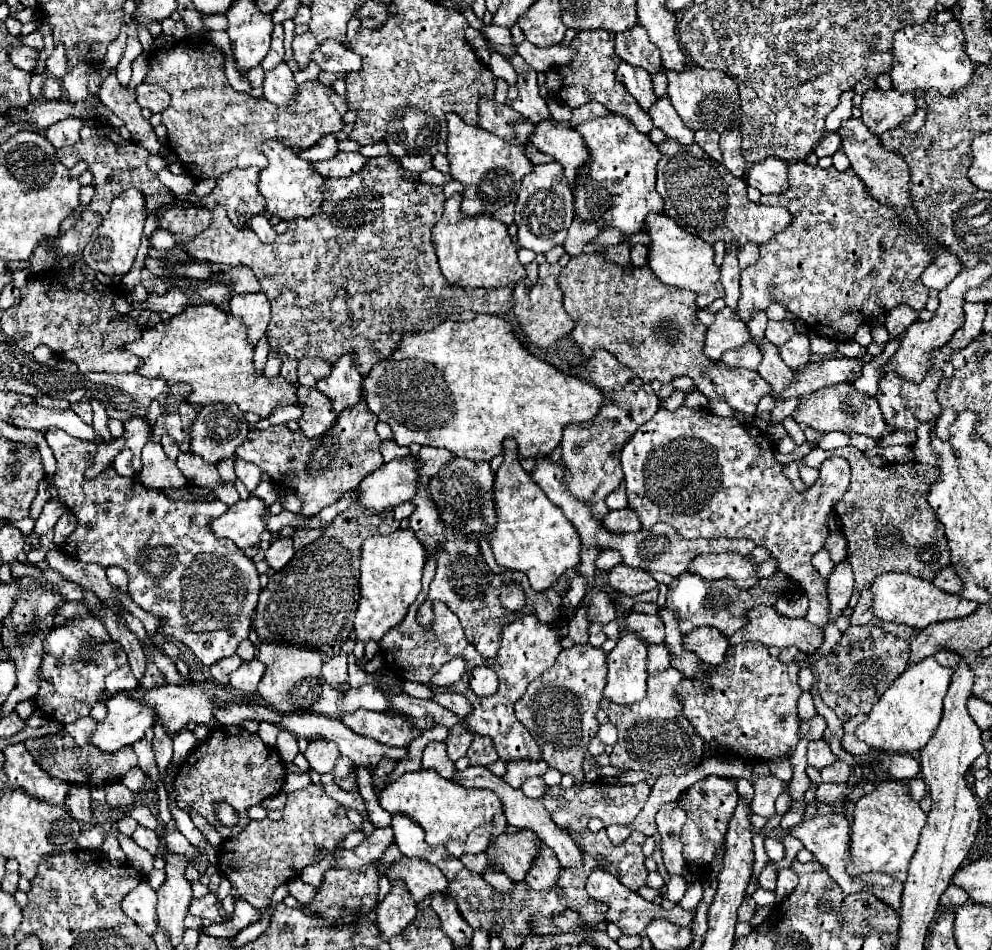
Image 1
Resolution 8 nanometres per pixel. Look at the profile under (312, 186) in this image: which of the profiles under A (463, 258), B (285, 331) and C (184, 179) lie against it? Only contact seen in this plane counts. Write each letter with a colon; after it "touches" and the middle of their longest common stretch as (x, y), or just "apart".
A: apart
B: touches (320, 205)
C: apart

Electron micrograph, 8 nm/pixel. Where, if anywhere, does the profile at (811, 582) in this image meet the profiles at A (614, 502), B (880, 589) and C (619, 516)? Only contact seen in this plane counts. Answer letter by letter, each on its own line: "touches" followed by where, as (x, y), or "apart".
A: touches (626, 494)
B: apart
C: touches (636, 515)

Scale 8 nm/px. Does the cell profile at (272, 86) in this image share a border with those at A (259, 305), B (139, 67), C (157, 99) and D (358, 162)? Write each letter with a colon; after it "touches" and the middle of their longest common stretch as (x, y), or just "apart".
A: apart
B: apart
C: apart
D: apart

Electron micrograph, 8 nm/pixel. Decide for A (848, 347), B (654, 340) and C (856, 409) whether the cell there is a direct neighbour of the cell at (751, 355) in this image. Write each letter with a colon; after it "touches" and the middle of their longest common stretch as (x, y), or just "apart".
A: apart
B: touches (736, 367)
C: apart

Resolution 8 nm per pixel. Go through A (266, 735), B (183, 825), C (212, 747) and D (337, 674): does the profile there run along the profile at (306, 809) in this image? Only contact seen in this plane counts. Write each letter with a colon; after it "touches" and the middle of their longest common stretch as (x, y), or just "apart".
A: apart
B: touches (217, 855)
C: touches (241, 831)
D: apart

